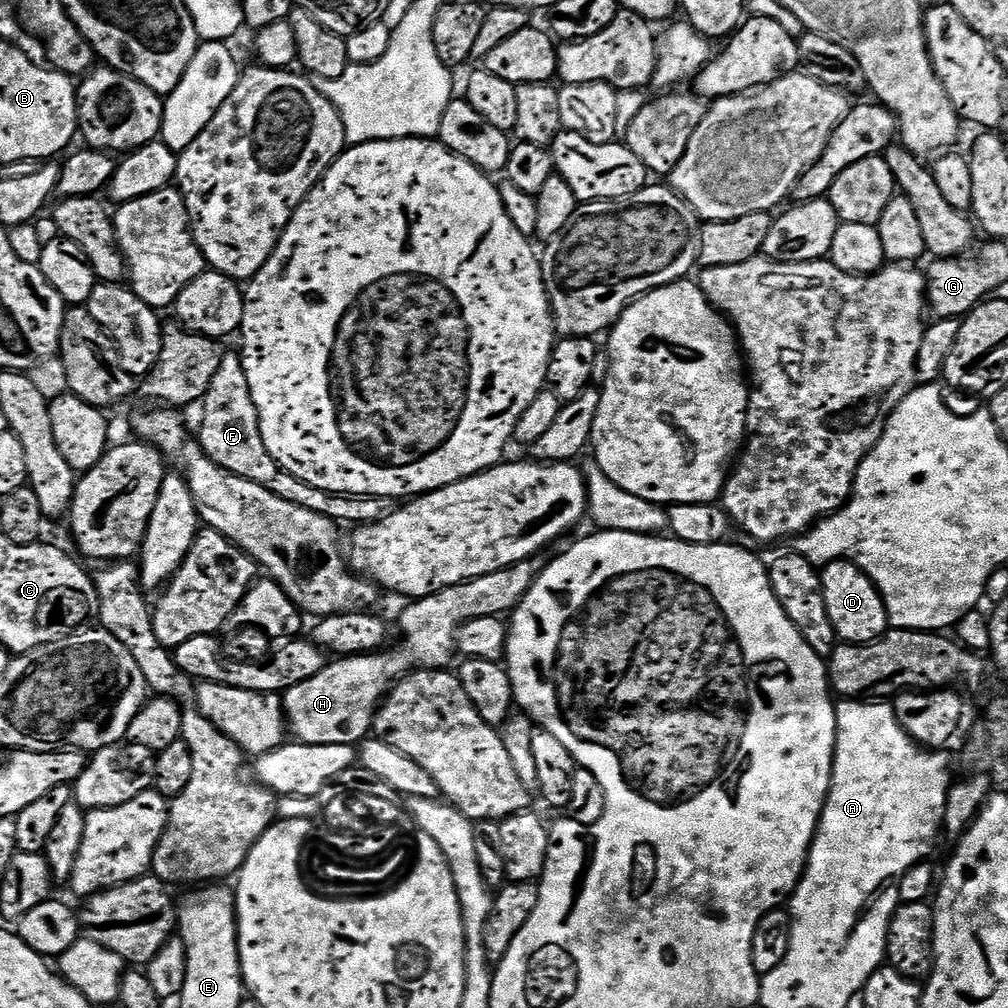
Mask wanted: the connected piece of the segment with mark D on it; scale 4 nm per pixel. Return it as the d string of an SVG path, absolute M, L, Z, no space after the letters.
M835 560L823 565L820 585L826 602L826 614L830 614L830 622L843 643L869 644L889 631L888 611L880 591L857 564L849 560Z

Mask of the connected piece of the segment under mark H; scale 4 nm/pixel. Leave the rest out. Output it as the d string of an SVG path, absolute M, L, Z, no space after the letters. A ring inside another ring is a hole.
M539 559L523 560L509 568L498 570L494 574L486 574L482 578L466 580L443 588L441 592L430 594L421 600L412 600L409 608L400 616L401 644L393 643L379 652L366 652L362 656L345 656L325 663L314 678L306 678L306 682L298 682L298 686L290 686L283 693L284 715L287 727L297 741L302 744L351 744L359 745L372 732L372 723L376 721L376 712L384 703L385 696L392 691L397 680L409 675L413 670L444 670L449 667L452 656L457 655L456 635L466 622L474 618L487 616L503 617L511 613L522 602L522 598L530 590L530 586L540 574L542 567Z

